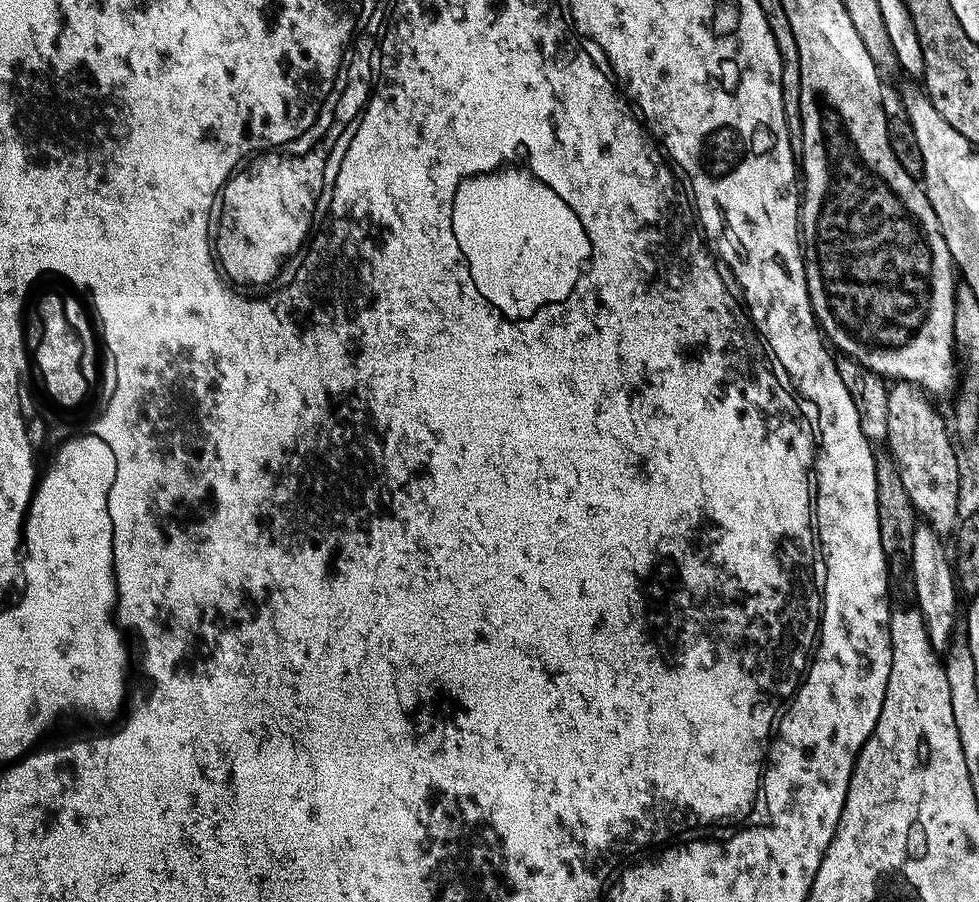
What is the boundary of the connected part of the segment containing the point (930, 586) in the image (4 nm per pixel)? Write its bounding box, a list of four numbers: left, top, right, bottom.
[911,523,958,650]

